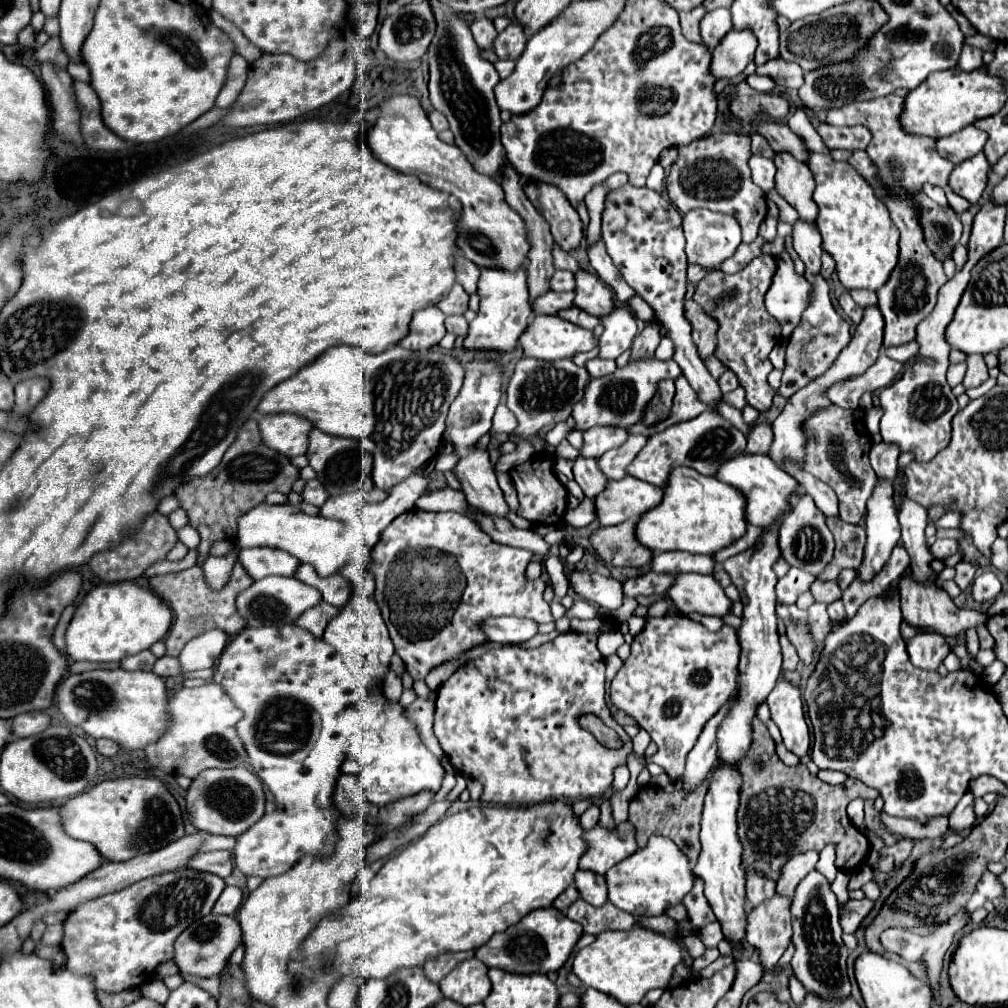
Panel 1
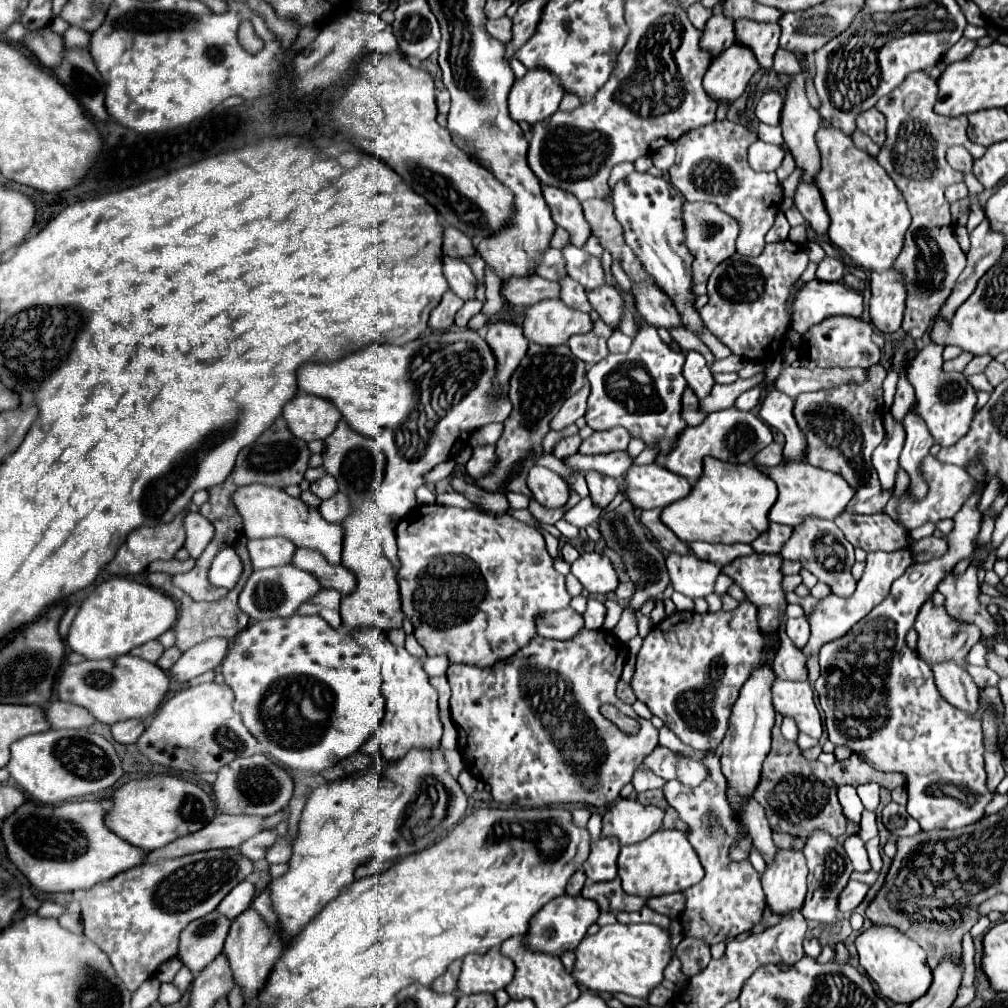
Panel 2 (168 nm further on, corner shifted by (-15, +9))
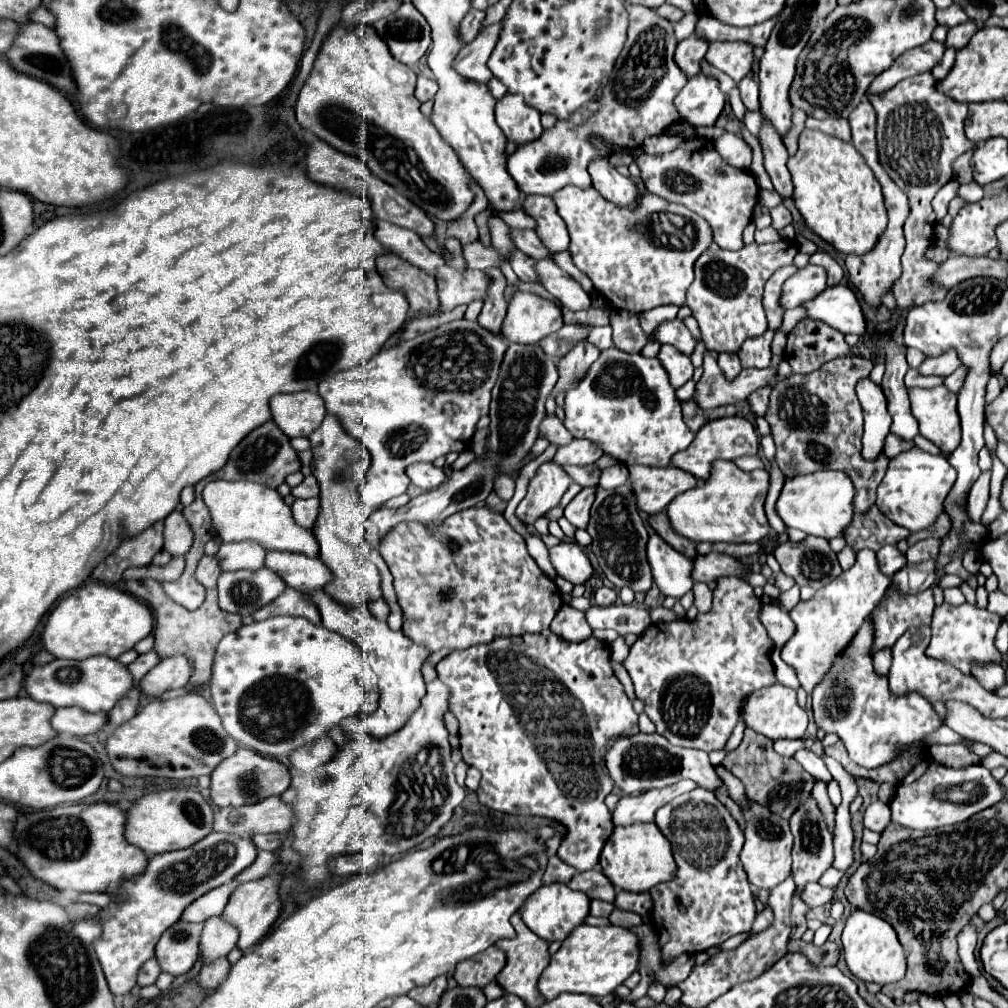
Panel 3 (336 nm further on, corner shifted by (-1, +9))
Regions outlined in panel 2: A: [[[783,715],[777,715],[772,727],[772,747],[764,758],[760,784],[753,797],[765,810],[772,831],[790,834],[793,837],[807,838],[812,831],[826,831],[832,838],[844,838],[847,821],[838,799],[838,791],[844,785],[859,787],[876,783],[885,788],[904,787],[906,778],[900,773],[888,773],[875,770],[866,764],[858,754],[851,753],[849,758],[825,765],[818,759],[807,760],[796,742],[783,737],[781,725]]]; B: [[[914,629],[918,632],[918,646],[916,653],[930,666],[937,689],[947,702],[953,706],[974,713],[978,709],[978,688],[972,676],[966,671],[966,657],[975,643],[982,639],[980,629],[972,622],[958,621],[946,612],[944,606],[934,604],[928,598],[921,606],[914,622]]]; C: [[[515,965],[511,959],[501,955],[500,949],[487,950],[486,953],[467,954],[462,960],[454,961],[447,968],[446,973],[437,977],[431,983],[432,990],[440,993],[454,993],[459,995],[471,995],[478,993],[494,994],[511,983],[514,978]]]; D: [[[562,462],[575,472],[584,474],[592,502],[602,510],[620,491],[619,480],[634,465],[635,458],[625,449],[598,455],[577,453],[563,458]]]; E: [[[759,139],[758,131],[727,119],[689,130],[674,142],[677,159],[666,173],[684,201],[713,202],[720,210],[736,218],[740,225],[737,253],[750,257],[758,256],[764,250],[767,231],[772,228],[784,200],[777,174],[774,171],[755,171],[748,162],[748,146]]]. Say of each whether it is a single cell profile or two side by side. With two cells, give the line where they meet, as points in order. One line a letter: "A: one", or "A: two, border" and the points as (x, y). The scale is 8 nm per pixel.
A: one
B: two, border (965, 666), (950, 660), (937, 662), (930, 667)
C: two, border (461, 960), (455, 983), (456, 991)
D: two, border (584, 475), (592, 469), (618, 480)
E: one

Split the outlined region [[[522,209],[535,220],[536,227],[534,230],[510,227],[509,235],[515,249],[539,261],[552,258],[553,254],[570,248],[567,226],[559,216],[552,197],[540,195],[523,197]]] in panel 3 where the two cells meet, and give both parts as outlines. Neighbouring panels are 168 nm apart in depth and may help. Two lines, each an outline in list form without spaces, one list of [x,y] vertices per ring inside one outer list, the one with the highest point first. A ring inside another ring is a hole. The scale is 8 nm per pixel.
[[[529,195],[522,199],[522,209],[525,214],[536,222],[534,232],[541,239],[550,255],[563,252],[570,248],[567,226],[555,206],[552,197]]]
[[[510,227],[510,239],[515,246],[515,249],[521,250],[524,254],[534,258],[536,261],[552,258],[549,251],[541,244],[541,239],[537,237],[537,233],[531,229],[513,229]]]

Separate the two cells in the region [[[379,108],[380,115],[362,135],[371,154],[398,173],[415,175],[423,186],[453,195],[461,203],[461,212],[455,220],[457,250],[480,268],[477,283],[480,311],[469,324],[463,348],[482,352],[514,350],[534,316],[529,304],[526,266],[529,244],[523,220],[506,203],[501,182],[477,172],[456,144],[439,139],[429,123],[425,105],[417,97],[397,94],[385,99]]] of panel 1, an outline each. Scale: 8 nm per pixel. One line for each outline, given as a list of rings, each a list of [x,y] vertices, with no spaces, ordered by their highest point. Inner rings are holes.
[[[397,94],[385,99],[379,108],[380,115],[372,125],[367,125],[362,141],[378,161],[393,167],[398,173],[415,175],[423,186],[453,195],[453,198],[460,201],[461,212],[455,220],[455,243],[458,253],[479,267],[500,268],[512,272],[526,264],[529,244],[525,225],[515,208],[506,203],[501,182],[477,172],[456,144],[452,145],[439,139],[437,131],[429,123],[425,105],[421,104],[417,97],[411,94]]]
[[[522,264],[512,272],[500,268],[480,268],[477,294],[480,297],[480,311],[469,324],[469,331],[463,348],[479,351],[510,352],[519,344],[518,339],[524,333],[529,320],[534,316],[529,304],[530,295],[527,283],[527,266]]]

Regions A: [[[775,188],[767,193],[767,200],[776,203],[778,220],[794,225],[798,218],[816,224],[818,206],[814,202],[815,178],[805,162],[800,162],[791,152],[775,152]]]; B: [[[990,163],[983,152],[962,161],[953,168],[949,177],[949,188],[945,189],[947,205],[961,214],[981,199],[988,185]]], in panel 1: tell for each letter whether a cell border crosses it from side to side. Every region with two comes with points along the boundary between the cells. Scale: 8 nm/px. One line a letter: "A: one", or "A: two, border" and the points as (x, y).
A: two, border (775, 187), (776, 191), (800, 217)
B: two, border (949, 188), (960, 195), (971, 203)

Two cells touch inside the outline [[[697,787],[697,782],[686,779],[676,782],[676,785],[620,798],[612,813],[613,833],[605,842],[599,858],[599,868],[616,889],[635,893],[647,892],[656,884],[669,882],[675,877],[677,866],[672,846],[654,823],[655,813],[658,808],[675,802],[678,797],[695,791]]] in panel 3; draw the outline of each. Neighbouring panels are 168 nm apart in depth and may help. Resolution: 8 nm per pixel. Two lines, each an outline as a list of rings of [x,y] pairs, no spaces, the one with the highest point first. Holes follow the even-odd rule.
[[[686,779],[676,782],[676,785],[623,796],[612,813],[614,827],[630,826],[637,822],[654,822],[658,808],[675,802],[678,797],[695,791],[697,787],[697,782]]]
[[[637,822],[630,826],[614,827],[599,858],[599,868],[616,889],[628,892],[647,892],[656,884],[669,882],[677,872],[672,846],[654,822]]]

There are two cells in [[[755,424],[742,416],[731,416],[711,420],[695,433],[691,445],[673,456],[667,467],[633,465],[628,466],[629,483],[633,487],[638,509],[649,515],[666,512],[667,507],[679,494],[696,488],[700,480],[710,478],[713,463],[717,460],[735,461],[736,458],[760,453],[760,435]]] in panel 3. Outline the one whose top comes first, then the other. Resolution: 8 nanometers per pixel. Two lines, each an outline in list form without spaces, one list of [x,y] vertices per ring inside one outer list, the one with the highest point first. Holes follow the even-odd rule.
[[[738,415],[711,420],[695,433],[695,438],[688,448],[673,456],[671,465],[690,472],[699,480],[707,480],[710,478],[715,461],[735,461],[736,458],[756,456],[760,453],[760,435],[755,427],[750,420]]]
[[[633,465],[628,466],[628,471],[638,509],[649,515],[666,512],[676,496],[696,488],[700,481],[690,472],[672,465]]]

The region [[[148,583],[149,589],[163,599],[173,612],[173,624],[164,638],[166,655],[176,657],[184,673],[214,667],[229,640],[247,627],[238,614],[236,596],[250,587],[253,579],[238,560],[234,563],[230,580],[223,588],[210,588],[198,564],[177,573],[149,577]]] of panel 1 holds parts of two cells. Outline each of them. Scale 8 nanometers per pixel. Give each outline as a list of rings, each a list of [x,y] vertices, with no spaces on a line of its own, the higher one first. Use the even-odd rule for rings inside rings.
[[[237,560],[234,563],[230,580],[223,588],[213,589],[205,581],[204,572],[198,564],[177,573],[162,574],[149,577],[149,589],[154,591],[173,612],[173,624],[164,638],[166,655],[178,658],[184,645],[199,635],[210,630],[224,631],[229,638],[234,638],[247,627],[244,619],[240,618],[236,607],[236,596],[240,591],[250,587],[252,577]]]
[[[210,630],[188,641],[177,658],[180,670],[188,673],[196,669],[214,667],[216,659],[220,657],[229,640],[229,636],[224,631]]]

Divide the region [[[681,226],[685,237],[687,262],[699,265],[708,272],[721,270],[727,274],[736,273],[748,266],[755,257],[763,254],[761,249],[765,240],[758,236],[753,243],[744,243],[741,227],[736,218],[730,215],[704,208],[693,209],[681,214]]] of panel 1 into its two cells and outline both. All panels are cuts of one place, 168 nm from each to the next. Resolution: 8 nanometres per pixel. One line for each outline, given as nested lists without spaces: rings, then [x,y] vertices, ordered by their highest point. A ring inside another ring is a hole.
[[[701,208],[683,213],[681,226],[685,237],[687,262],[699,265],[708,272],[720,270],[723,261],[731,257],[736,248],[743,243],[741,227],[737,224],[736,218],[717,211]]]
[[[758,236],[753,243],[742,243],[736,248],[735,253],[723,261],[720,270],[723,273],[731,274],[741,271],[744,267],[748,266],[755,257],[762,255],[762,246],[765,244],[765,240]]]

